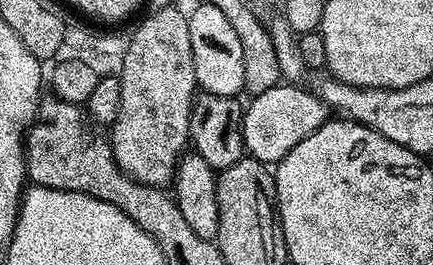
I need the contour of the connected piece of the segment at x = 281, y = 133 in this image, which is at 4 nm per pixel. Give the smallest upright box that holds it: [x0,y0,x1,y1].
[242,84,332,164]

